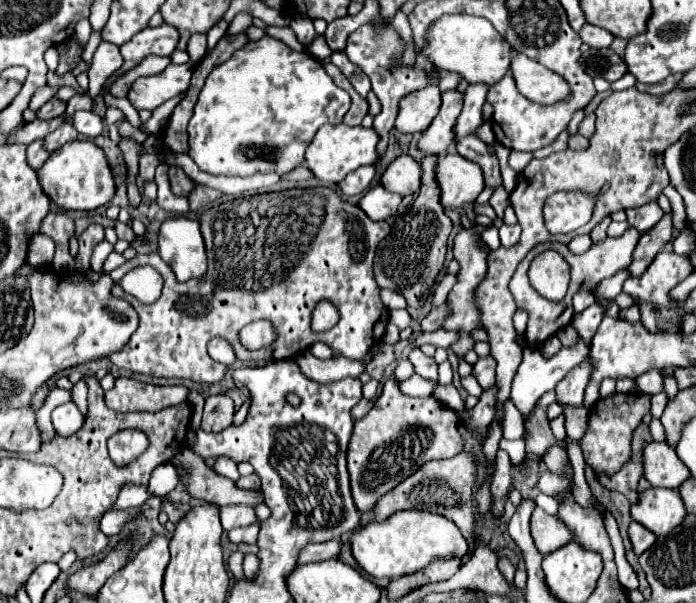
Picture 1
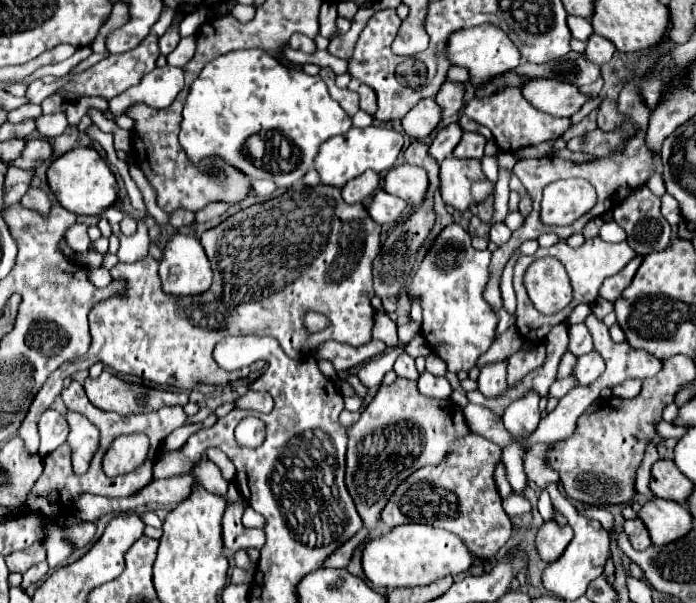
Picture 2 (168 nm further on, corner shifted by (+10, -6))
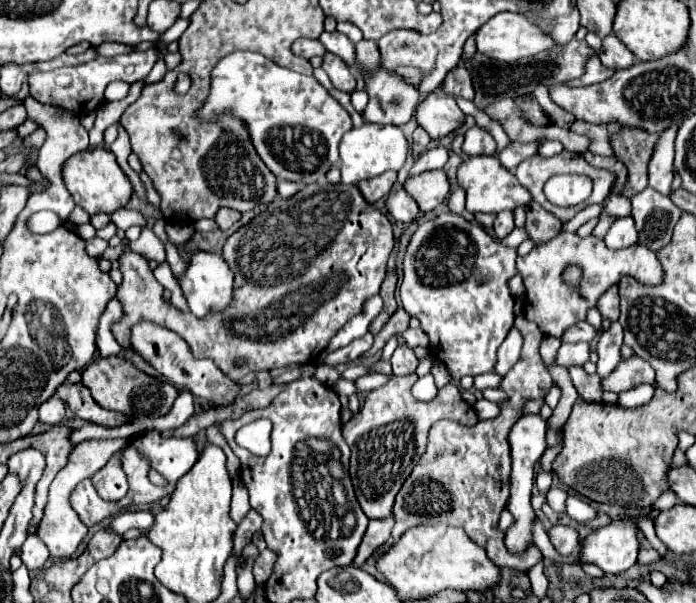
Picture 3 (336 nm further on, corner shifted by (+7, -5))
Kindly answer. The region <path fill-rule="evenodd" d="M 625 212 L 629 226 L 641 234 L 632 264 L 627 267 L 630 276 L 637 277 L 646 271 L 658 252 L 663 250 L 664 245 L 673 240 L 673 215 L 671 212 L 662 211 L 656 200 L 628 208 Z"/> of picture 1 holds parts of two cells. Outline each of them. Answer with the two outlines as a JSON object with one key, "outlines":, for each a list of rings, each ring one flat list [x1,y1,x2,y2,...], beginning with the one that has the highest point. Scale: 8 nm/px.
{"outlines":[[[656,200,638,207,628,208,625,212,629,226,632,226,640,234,655,228,664,213]],[[664,212,655,228,641,234,633,254,632,264,627,267,630,276,637,277,644,273,658,252,663,250,664,245,673,240,672,217,671,212]]]}

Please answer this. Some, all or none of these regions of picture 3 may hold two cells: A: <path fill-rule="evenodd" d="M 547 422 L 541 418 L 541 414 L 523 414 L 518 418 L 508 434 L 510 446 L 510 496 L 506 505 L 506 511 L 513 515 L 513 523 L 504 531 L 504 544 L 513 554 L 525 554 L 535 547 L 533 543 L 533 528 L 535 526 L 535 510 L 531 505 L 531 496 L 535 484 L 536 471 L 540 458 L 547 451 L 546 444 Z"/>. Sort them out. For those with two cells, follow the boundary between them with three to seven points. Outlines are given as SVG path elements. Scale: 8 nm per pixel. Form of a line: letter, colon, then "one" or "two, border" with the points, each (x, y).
A: one

